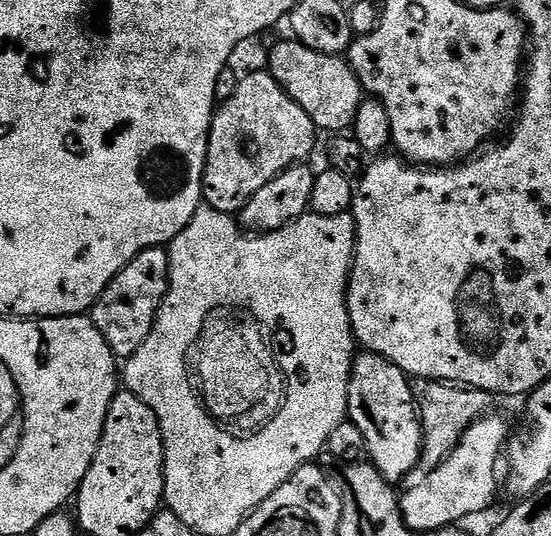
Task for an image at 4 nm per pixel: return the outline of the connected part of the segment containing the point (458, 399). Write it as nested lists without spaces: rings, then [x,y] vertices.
[[[419,378],[413,382],[413,399],[417,402],[417,415],[421,417],[421,460],[406,478],[409,486],[419,484],[459,444],[459,440],[479,419],[486,417],[494,409],[494,395],[486,390],[476,390],[470,386],[458,386],[451,382],[436,382],[430,378]]]

